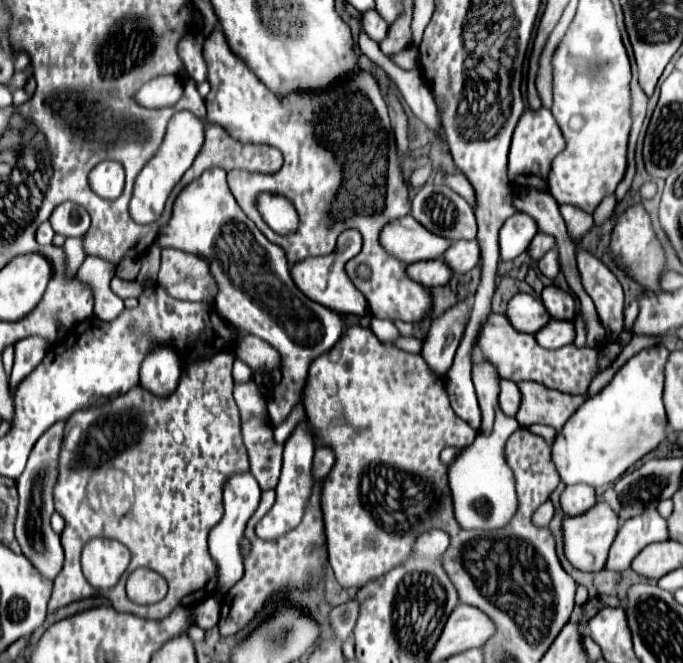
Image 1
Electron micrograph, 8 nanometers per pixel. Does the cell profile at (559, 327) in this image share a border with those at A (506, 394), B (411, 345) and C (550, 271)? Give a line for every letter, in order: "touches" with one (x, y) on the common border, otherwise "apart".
A: apart
B: apart
C: apart

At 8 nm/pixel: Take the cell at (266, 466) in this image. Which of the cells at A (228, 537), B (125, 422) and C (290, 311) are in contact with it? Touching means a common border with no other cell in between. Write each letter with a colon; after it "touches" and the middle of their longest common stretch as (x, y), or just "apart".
A: touches (255, 479)
B: touches (240, 426)
C: touches (266, 408)

